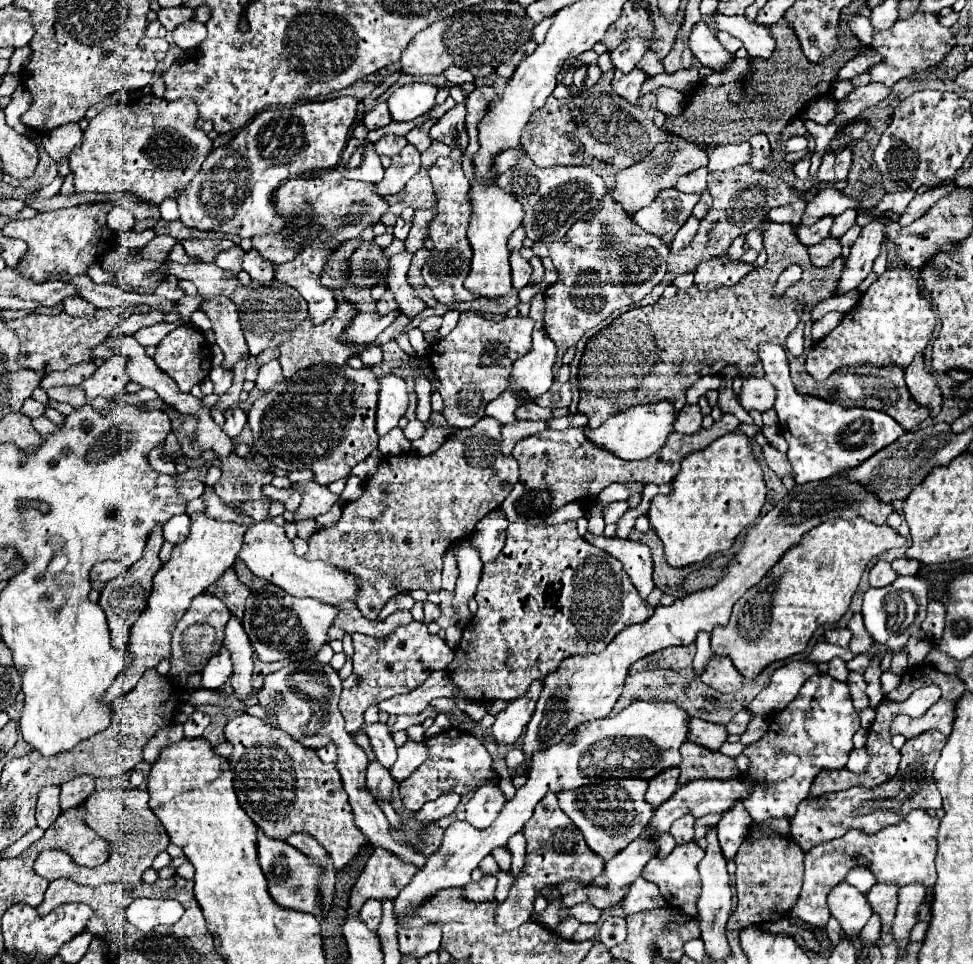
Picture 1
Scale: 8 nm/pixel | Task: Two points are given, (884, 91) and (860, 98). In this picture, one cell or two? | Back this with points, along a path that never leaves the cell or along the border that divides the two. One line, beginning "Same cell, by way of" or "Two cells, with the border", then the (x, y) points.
Same cell, by way of (872, 94)

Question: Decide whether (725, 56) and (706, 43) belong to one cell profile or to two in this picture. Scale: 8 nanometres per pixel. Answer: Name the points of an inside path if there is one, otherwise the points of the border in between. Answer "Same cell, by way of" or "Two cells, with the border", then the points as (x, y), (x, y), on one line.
Same cell, by way of (716, 48)

